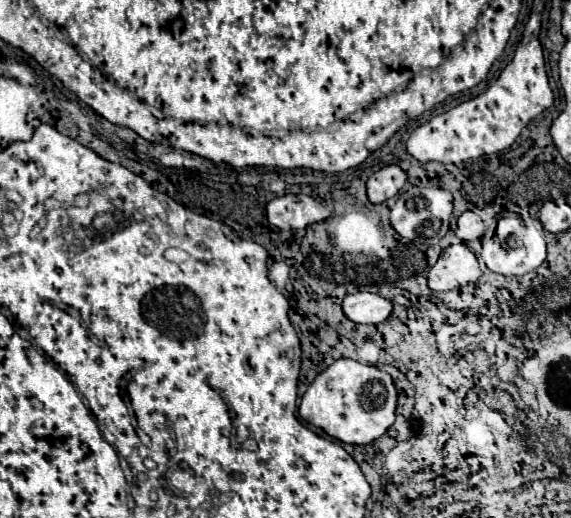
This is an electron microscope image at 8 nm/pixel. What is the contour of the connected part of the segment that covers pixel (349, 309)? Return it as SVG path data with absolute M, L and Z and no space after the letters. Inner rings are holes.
M358 291L344 297L342 309L354 323L382 323L392 313L392 301L376 293Z

